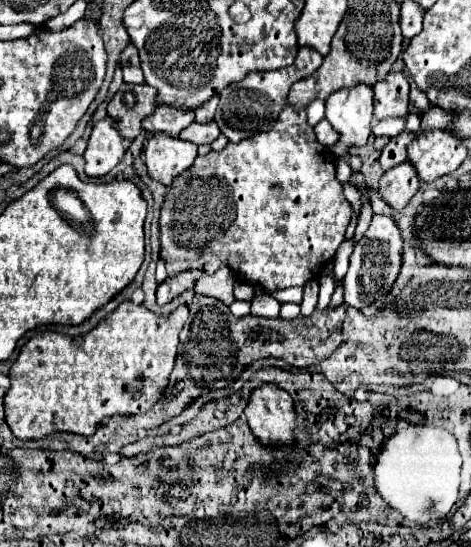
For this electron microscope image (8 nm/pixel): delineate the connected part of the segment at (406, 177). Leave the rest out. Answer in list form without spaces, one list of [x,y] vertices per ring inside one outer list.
[[[404,162],[384,172],[384,176],[380,178],[378,194],[390,208],[402,210],[410,202],[410,198],[418,192],[418,188],[420,188],[420,180],[416,172],[412,172],[412,164]]]

